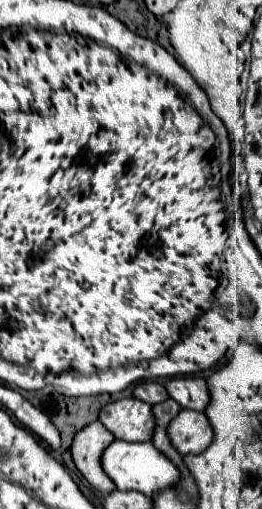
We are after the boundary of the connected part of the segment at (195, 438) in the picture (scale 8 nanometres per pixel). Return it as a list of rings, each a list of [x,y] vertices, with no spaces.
[[[182,409],[166,429],[172,447],[180,455],[202,453],[212,443],[212,427],[204,413]]]

